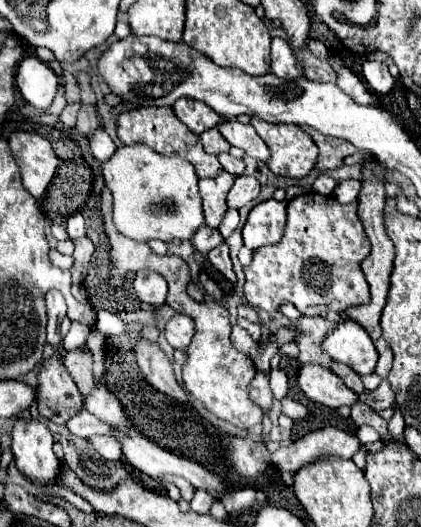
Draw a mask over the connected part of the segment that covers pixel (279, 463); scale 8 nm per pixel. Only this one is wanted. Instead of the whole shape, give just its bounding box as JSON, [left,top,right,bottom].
[271,428,359,472]

